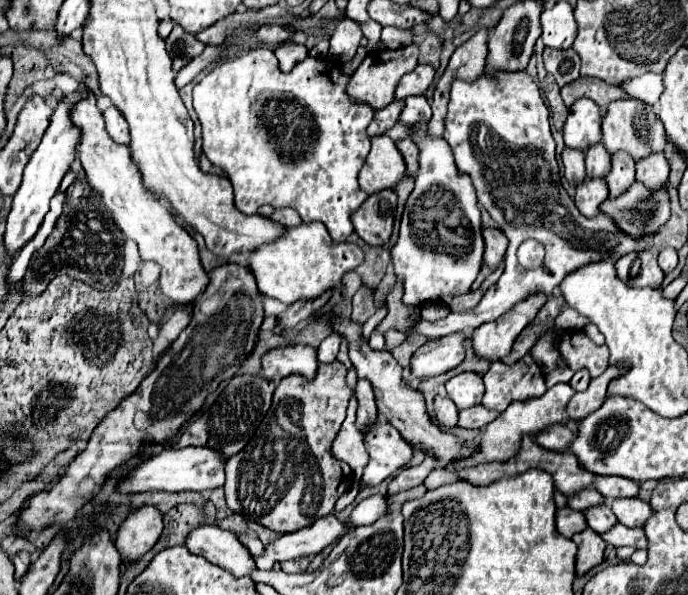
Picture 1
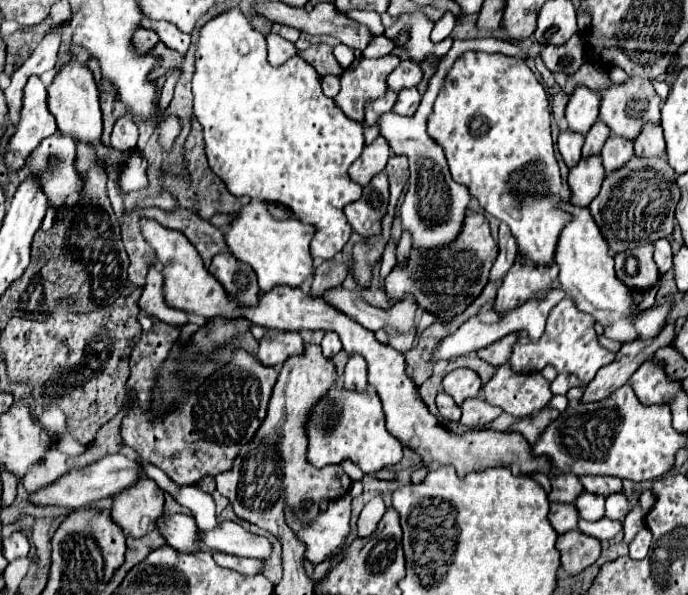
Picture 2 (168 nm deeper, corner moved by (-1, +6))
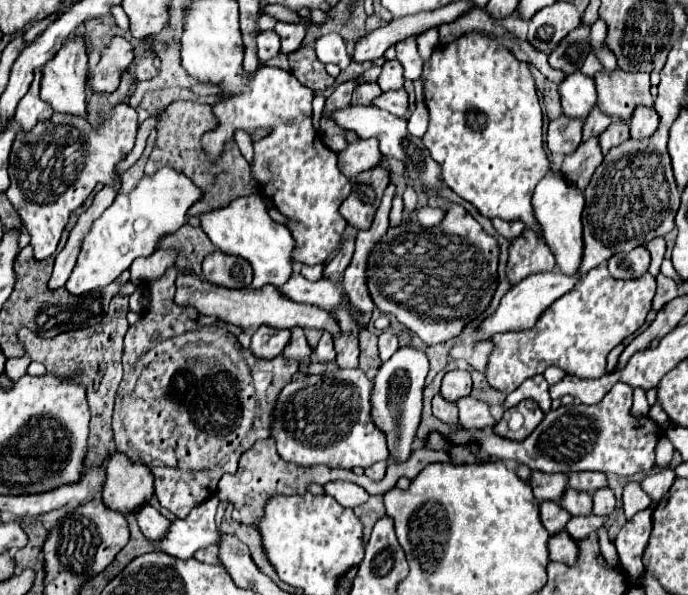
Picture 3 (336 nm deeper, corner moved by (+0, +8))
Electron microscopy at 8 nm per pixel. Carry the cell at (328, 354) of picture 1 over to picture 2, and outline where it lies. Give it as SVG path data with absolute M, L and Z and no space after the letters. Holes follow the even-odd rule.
M333 331L325 333L325 337L323 337L323 341L321 341L321 349L323 349L323 355L325 355L327 359L331 359L333 355L337 355L337 353L341 351L341 341L339 341L339 337L337 337Z

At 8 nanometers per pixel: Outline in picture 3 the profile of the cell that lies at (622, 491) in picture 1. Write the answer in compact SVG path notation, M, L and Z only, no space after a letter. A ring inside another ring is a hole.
M582 471L582 473L574 473L570 475L570 481L568 485L576 491L586 491L586 493L592 493L592 491L598 491L602 487L608 487L608 477L602 475L602 473L592 473L592 471Z

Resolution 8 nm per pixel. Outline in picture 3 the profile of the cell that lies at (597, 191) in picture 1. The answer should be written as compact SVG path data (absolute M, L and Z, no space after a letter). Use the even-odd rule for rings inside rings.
M588 139L584 143L580 143L580 147L566 155L562 161L562 175L574 185L578 187L578 191L584 191L594 175L594 171L600 167L604 155L600 151L598 139Z

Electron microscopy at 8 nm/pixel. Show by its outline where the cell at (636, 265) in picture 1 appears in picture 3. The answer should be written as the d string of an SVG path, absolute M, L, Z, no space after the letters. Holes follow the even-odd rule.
M636 247L626 255L614 255L614 259L608 261L608 271L616 279L636 279L642 273L646 273L648 267L650 253L646 251L646 247Z

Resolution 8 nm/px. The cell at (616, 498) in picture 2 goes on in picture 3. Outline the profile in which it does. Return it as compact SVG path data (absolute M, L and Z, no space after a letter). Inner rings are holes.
M604 487L600 491L594 491L594 515L610 515L616 507L616 497L612 493L612 489Z

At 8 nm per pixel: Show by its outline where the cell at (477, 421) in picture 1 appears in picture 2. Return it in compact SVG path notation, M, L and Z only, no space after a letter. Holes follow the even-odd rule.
M475 397L475 399L467 399L463 405L463 415L461 415L461 423L469 425L469 427L485 427L487 423L491 423L495 417L501 415L499 407L489 405L487 401Z

